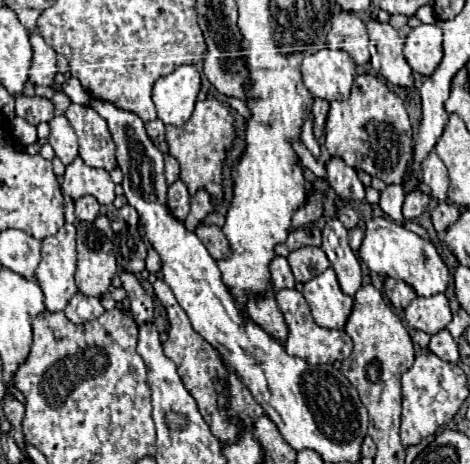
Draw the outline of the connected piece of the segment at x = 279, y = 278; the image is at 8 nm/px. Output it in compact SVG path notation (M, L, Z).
M276 256L270 262L270 278L272 278L274 292L278 292L282 288L294 288L294 276L292 276L290 264L284 256Z

